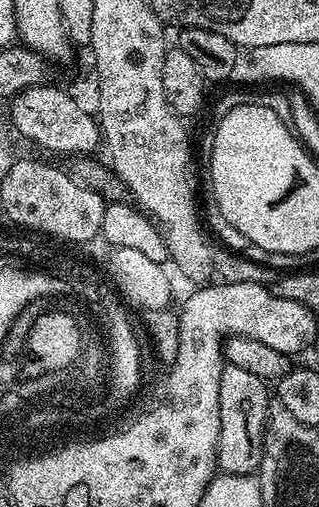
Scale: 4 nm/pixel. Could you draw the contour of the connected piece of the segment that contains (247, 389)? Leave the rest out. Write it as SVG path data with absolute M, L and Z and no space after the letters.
M227 364L220 375L220 439L218 469L222 473L255 472L262 463L262 439L266 436L266 416L270 413L272 393L267 382L256 375Z

